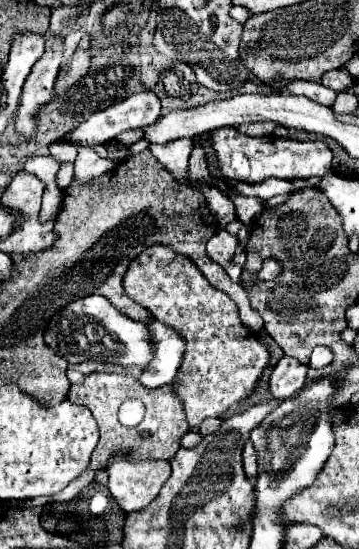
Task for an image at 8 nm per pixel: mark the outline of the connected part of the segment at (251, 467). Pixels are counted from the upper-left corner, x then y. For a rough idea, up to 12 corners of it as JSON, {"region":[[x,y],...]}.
{"region":[[250,441],[244,447],[244,471],[248,479],[258,473],[256,449]]}

